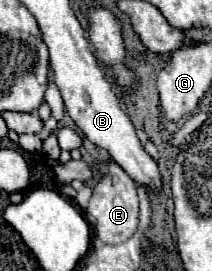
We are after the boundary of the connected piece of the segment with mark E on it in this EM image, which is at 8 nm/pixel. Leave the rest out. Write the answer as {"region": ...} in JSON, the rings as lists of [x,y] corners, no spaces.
{"region":[[[97,163],[99,181],[93,187],[93,197],[87,207],[87,219],[93,225],[93,233],[103,243],[123,243],[127,241],[139,227],[139,197],[133,179],[115,163]]]}

